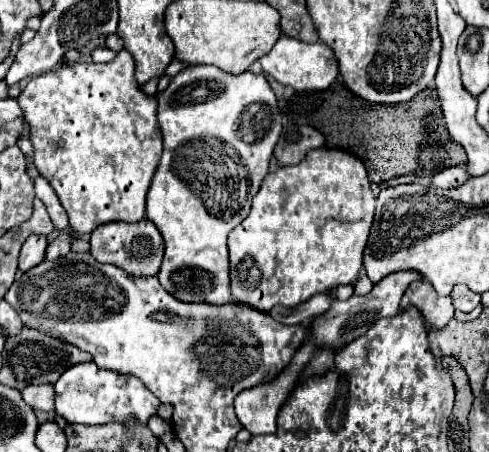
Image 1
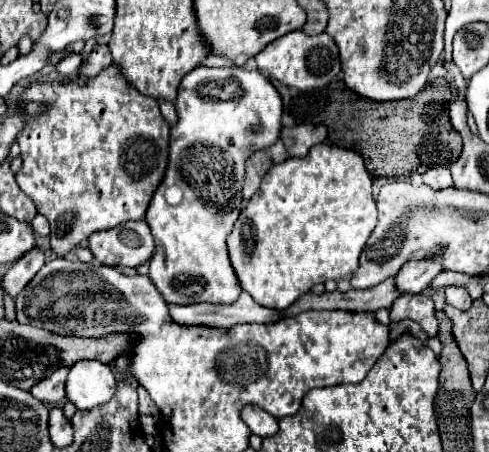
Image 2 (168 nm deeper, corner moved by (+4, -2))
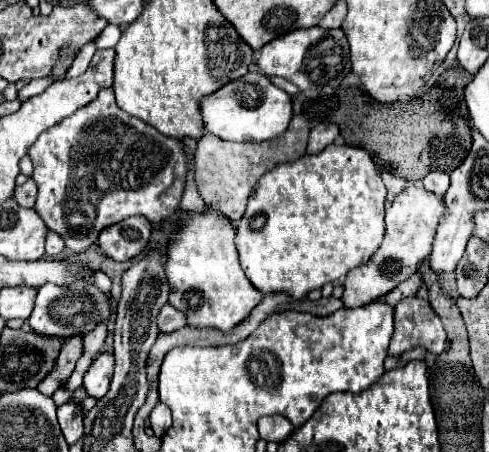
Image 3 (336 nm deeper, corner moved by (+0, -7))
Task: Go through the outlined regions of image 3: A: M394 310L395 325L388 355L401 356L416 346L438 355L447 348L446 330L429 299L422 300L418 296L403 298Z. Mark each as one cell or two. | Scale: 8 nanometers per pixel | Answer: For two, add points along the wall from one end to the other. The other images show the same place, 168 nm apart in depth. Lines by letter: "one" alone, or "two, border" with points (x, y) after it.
A: one

